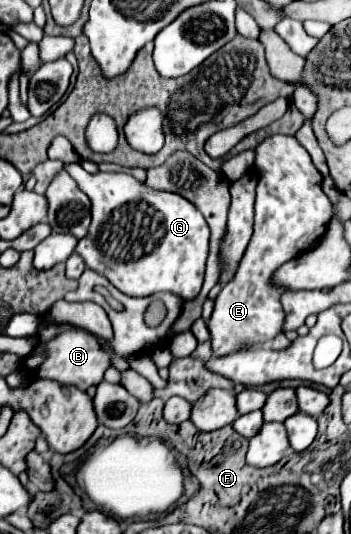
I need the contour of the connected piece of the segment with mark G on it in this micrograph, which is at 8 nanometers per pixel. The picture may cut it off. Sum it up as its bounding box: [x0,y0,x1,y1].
[66,163,210,299]

